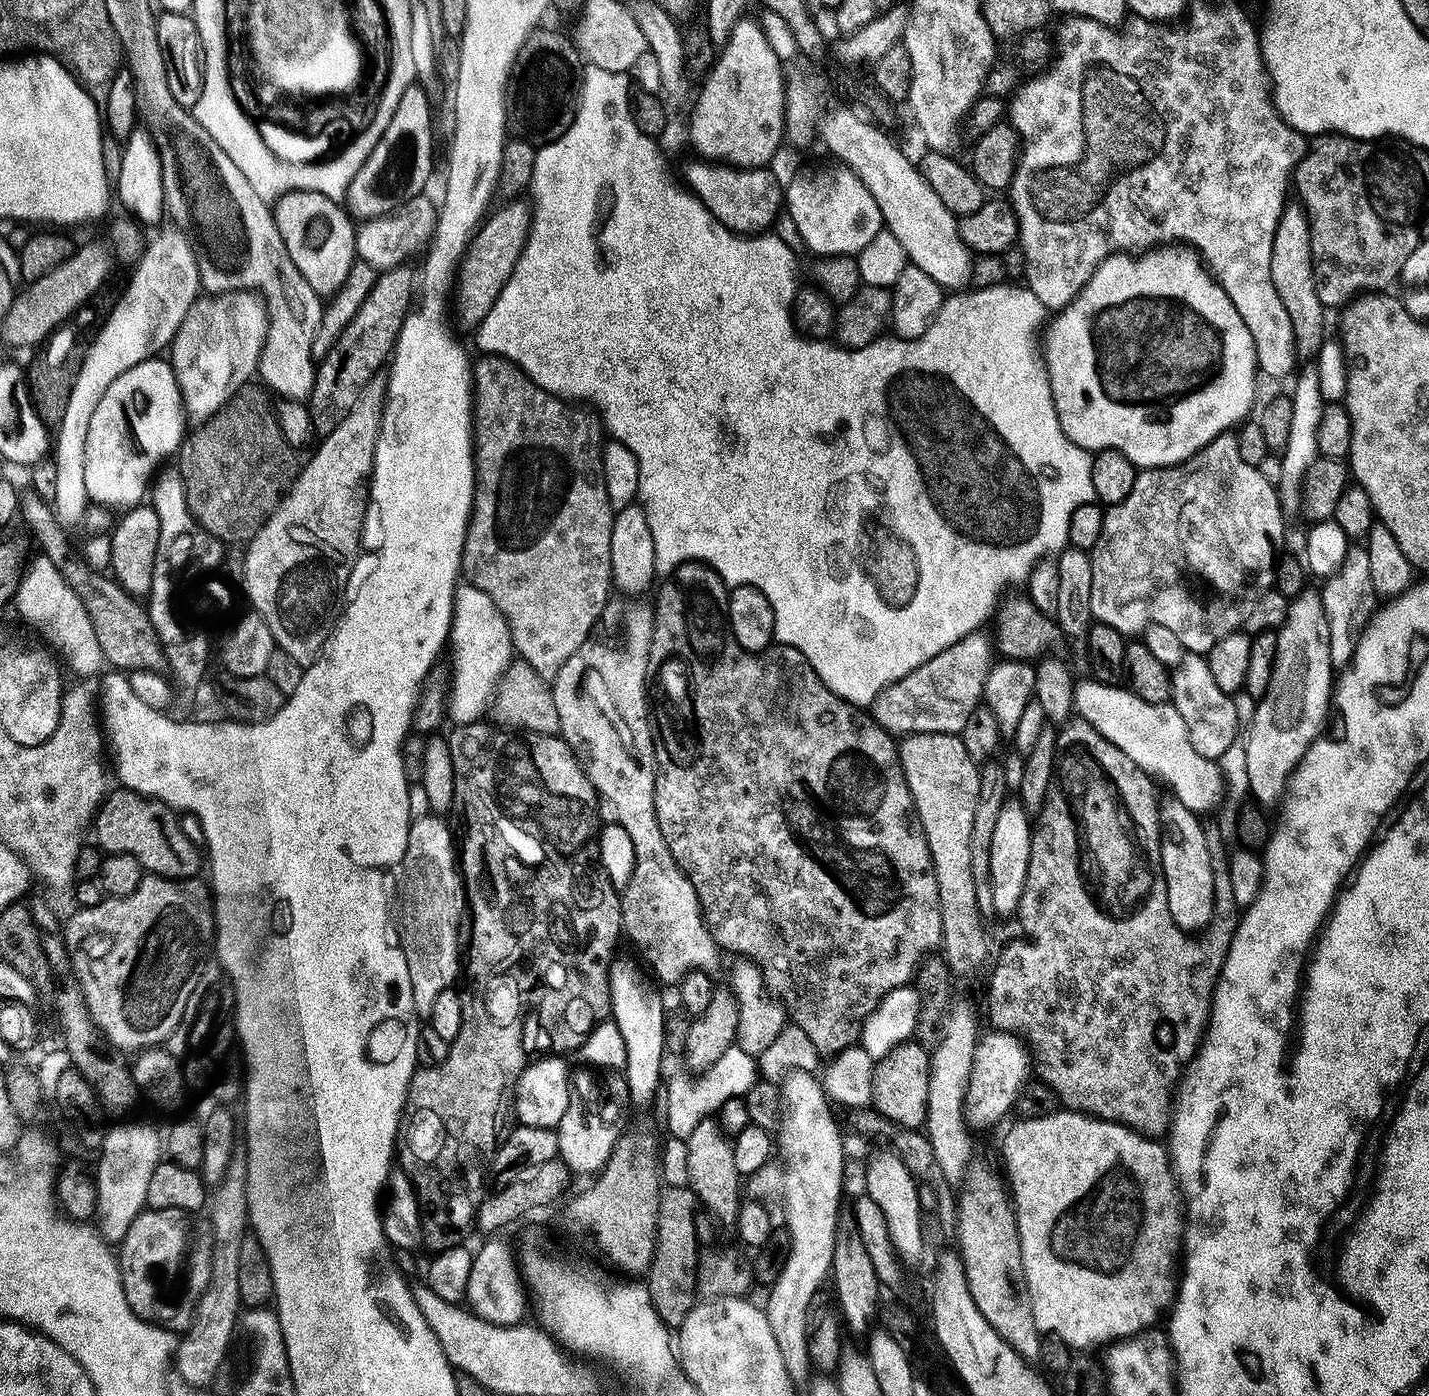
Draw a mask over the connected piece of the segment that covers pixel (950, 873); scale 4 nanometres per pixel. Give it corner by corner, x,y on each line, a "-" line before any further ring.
913,732
899,741
898,751
912,805
916,807
916,819
928,843
938,882
942,957
953,977
972,976
984,963
989,963
988,936
984,933
985,925
974,894
970,854
974,806
978,806
980,793
980,768
966,752
959,735
951,732

